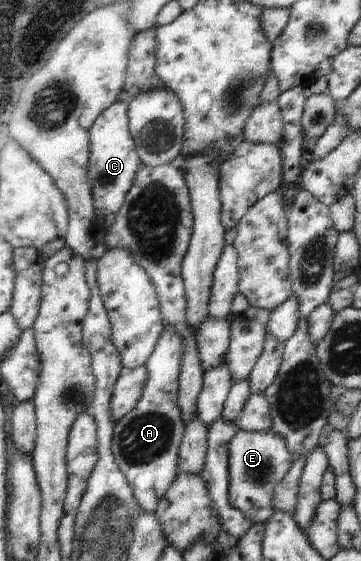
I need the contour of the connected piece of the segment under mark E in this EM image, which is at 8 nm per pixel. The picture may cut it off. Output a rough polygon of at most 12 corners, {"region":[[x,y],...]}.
{"region":[[274,431],[228,443],[228,501],[253,524],[274,513],[293,456]]}

